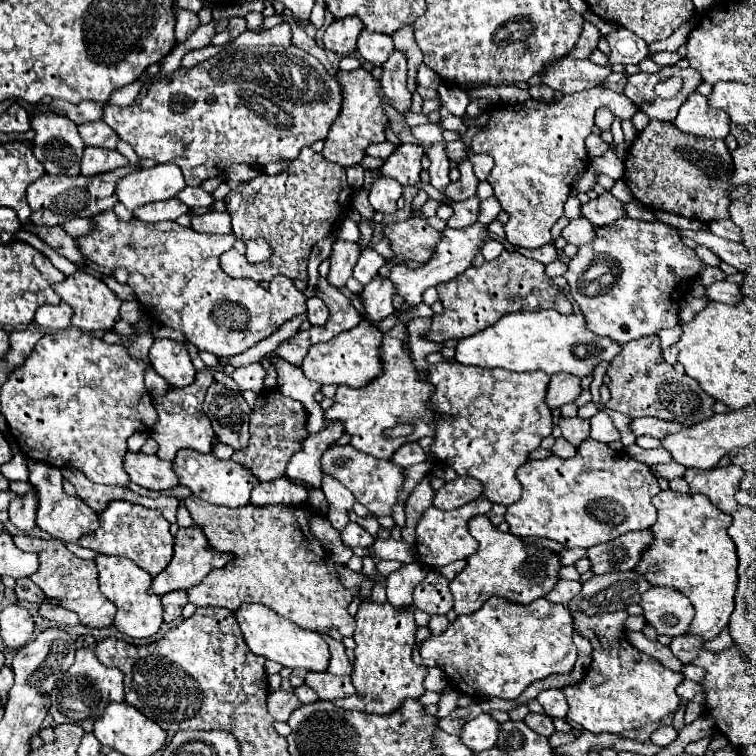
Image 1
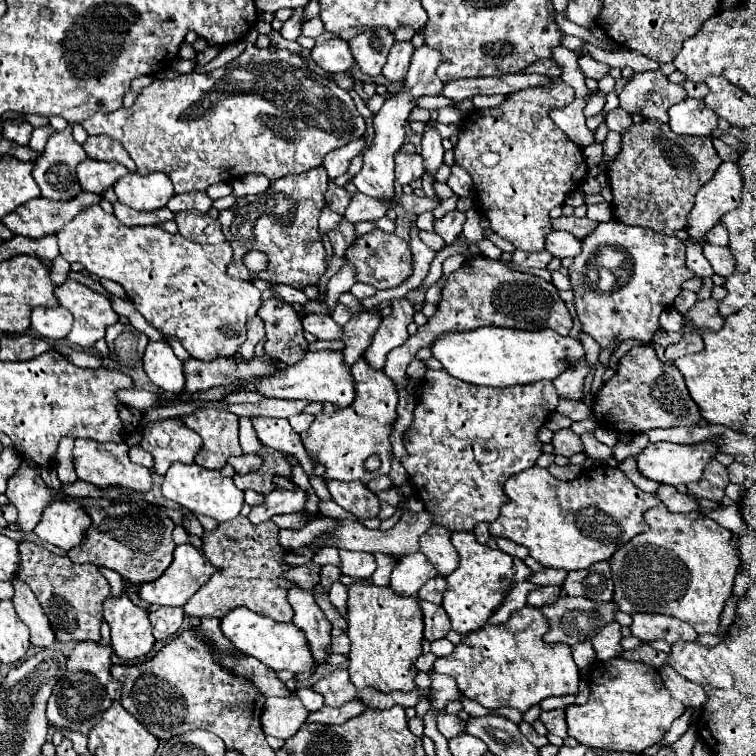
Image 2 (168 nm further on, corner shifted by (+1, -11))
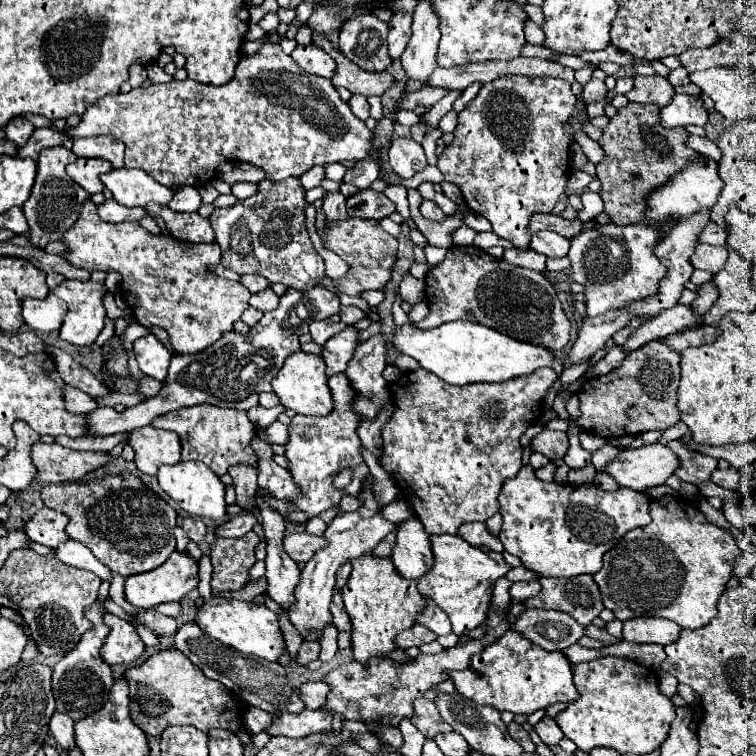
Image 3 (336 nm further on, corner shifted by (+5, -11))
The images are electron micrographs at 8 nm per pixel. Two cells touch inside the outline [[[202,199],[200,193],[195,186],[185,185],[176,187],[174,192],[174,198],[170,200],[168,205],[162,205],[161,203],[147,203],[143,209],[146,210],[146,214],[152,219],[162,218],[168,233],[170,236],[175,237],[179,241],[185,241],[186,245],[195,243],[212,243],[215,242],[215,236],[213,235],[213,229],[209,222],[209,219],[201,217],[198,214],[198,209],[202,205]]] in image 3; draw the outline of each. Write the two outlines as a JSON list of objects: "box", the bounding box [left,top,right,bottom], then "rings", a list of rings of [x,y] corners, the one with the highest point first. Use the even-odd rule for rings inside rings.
[{"box":[168,185,202,212],"rings":[[[185,185],[176,187],[174,198],[168,203],[170,209],[183,212],[198,212],[199,207],[202,205],[200,193],[195,186]]]},{"box":[143,202,215,245],"rings":[[[155,202],[147,203],[143,209],[152,219],[164,219],[169,235],[179,241],[185,241],[186,245],[215,242],[209,219],[201,217],[198,212],[179,213],[168,205]]]}]

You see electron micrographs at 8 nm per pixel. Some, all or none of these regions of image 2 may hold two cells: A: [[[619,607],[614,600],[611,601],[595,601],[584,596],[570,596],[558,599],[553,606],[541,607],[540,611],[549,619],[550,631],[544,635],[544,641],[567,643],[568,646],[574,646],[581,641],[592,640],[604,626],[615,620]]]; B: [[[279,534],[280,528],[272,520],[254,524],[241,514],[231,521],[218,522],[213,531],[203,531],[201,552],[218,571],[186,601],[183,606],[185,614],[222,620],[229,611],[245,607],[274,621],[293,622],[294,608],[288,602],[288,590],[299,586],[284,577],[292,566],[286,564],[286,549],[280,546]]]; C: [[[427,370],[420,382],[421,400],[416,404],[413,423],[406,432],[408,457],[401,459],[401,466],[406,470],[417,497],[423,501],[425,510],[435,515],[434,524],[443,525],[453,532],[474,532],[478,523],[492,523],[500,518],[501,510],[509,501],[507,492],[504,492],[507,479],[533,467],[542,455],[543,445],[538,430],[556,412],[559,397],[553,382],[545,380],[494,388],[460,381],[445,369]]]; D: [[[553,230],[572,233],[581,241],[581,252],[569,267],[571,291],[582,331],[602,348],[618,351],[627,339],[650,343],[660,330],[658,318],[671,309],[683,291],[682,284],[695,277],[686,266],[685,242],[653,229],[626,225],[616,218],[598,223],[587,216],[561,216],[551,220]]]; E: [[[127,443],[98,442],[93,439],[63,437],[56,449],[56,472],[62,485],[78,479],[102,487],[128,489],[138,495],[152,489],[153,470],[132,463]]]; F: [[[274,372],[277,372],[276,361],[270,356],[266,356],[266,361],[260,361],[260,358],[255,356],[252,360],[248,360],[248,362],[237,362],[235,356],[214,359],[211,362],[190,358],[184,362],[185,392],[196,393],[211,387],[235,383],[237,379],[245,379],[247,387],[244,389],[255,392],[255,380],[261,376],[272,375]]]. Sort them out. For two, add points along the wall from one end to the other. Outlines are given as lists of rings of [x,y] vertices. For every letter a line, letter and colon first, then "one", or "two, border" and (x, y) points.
A: one
B: one
C: one
D: two, border (599, 223), (590, 234), (581, 242)
E: two, border (76, 439), (71, 450), (71, 456), (77, 479)
F: one

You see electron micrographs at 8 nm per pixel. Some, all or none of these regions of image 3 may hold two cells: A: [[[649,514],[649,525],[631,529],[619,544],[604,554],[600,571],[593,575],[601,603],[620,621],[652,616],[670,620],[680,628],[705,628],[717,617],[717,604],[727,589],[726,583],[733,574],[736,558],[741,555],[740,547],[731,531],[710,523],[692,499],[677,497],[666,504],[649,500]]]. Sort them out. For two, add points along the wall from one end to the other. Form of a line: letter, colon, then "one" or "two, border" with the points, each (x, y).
A: one

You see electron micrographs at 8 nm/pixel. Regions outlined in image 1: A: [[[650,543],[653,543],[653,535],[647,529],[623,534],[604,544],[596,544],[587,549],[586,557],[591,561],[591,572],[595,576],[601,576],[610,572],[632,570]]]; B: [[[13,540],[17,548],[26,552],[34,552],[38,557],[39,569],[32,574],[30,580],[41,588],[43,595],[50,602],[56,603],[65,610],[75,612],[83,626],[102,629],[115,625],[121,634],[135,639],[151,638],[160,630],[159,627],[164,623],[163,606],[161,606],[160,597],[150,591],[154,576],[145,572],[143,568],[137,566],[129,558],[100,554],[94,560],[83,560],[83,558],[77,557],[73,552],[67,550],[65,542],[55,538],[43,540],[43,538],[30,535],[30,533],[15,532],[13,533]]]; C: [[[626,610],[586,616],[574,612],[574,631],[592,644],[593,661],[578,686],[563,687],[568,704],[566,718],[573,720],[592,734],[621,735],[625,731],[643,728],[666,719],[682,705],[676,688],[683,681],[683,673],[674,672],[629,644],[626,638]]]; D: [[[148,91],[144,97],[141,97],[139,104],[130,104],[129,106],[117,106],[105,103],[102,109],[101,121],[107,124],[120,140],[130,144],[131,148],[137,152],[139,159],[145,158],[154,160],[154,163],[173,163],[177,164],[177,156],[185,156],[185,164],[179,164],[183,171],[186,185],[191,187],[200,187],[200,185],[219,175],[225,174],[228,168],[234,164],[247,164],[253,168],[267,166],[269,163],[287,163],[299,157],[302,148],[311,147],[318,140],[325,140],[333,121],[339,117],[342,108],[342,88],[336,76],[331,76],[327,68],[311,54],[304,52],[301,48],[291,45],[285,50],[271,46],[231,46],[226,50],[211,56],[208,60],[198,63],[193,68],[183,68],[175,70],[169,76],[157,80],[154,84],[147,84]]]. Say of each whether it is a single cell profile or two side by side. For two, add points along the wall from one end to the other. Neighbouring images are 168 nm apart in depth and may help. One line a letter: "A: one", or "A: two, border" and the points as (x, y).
A: one
B: two, border (94, 560), (100, 591), (115, 606), (113, 624)
C: one
D: one

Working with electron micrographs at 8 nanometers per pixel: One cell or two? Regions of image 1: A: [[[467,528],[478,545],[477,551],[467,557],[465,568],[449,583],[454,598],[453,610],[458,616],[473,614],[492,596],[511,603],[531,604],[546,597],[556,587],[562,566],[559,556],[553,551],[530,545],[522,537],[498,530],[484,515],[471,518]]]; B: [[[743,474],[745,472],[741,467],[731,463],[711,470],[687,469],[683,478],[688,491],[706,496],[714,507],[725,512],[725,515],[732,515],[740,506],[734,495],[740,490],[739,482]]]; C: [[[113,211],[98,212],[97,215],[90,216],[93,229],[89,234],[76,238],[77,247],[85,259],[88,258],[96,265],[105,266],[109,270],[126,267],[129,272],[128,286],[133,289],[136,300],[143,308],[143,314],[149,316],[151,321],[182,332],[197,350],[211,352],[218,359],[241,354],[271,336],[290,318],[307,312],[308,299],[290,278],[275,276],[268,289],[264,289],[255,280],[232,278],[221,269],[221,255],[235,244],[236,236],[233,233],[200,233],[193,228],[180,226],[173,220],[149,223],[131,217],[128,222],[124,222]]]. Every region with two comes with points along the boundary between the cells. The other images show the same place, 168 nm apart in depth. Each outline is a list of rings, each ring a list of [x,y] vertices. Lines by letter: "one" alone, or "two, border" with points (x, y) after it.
A: one
B: one
C: one

